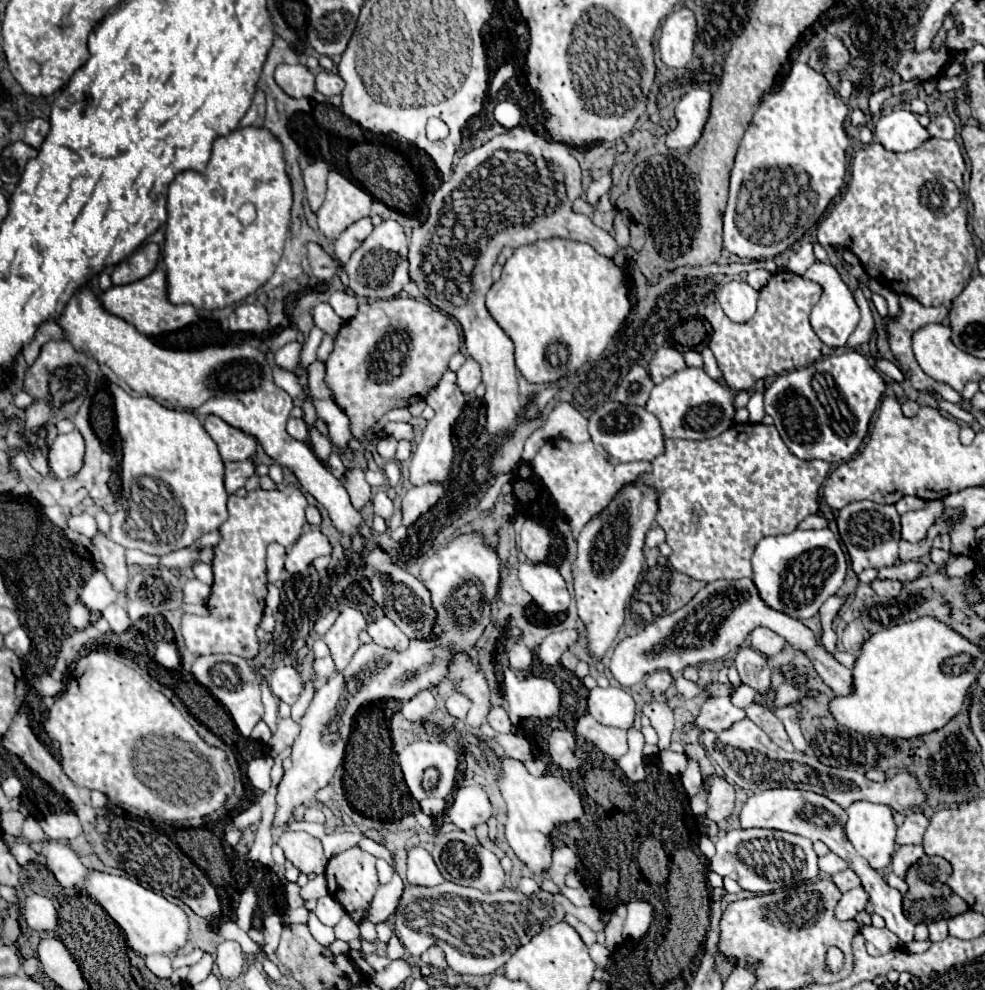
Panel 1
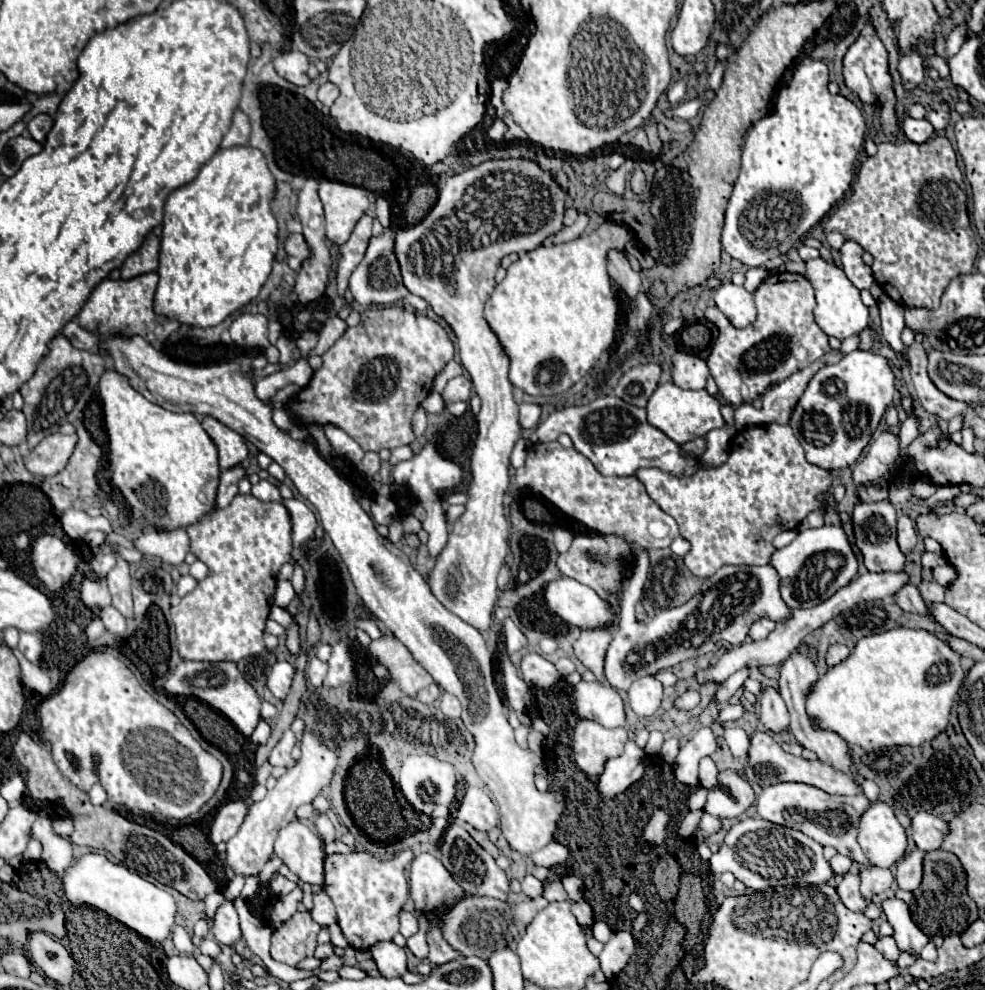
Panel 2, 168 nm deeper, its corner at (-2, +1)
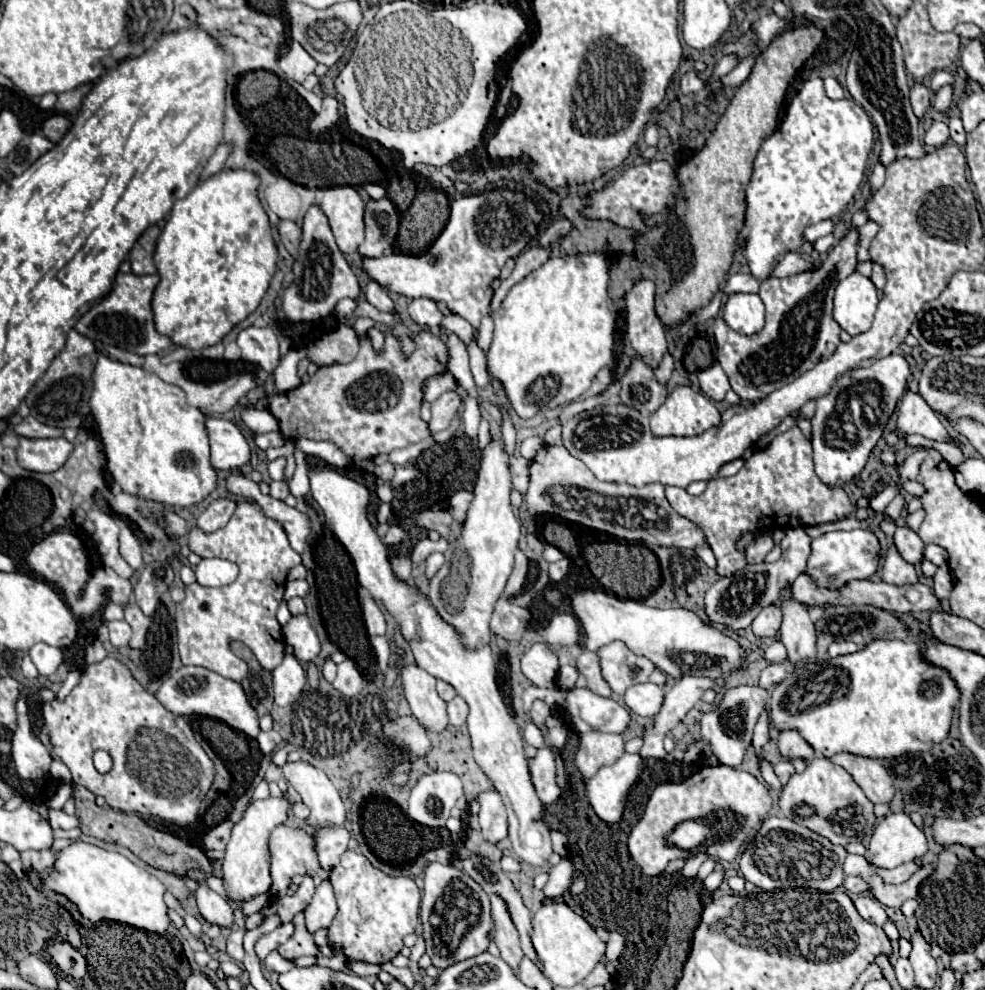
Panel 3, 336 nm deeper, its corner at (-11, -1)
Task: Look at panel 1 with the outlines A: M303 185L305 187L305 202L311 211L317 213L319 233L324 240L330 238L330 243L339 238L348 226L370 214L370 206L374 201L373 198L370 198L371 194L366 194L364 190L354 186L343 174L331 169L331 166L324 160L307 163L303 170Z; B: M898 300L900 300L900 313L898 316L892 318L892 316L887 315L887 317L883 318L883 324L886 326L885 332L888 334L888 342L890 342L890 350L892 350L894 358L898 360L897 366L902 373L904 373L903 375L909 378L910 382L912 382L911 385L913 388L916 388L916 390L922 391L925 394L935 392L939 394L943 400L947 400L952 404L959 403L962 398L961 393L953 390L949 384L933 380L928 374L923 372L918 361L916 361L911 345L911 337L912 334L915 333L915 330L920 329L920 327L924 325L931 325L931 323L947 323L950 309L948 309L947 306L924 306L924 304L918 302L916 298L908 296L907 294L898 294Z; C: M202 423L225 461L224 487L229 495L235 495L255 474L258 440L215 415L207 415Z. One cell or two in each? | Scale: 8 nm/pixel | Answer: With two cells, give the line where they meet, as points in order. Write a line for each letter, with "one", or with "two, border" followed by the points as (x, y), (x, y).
A: two, border (330, 168), (326, 176), (324, 199), (317, 212)
B: one
C: two, border (253, 459), (239, 460), (225, 461)

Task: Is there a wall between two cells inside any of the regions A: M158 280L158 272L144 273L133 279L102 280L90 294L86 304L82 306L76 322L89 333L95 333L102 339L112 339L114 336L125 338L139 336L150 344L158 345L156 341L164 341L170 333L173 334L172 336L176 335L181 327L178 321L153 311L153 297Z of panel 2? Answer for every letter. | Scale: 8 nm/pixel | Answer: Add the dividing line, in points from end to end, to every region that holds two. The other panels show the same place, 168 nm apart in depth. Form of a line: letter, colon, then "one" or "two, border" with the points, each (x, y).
A: one

